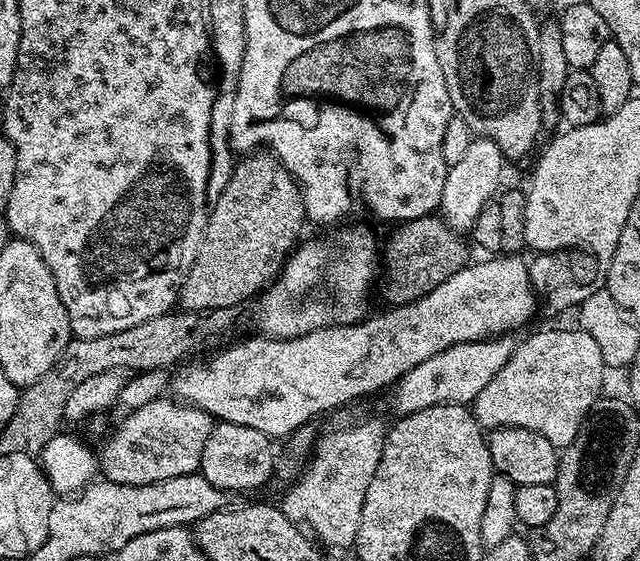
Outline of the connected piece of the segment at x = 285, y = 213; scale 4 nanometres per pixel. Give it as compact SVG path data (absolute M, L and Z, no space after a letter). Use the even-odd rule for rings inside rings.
M253 151L241 156L239 160L224 190L217 197L215 194L211 202L194 267L190 267L190 275L186 275L180 288L179 304L190 313L205 314L214 309L236 309L252 296L253 300L279 277L284 262L297 248L296 240L306 226L304 192L296 182L295 175L271 151Z

